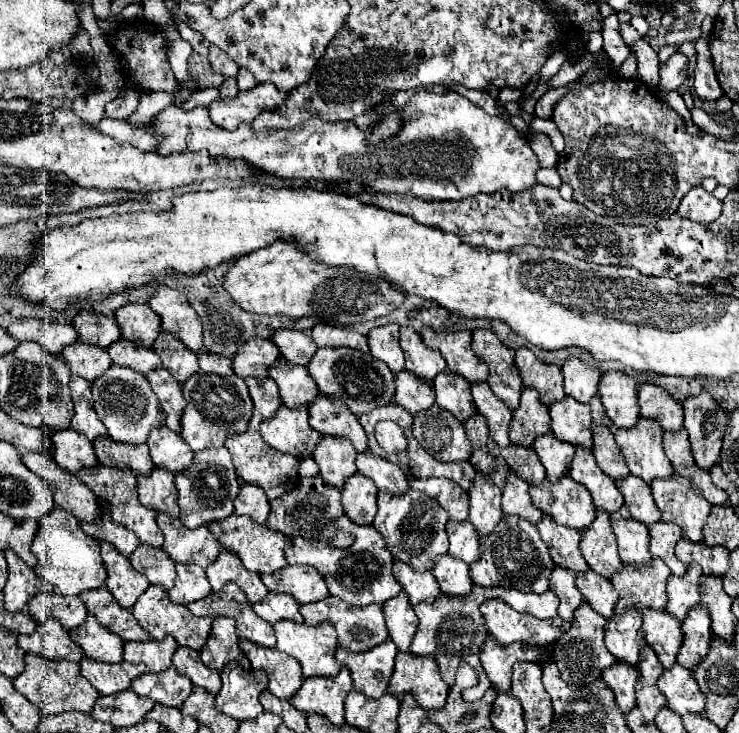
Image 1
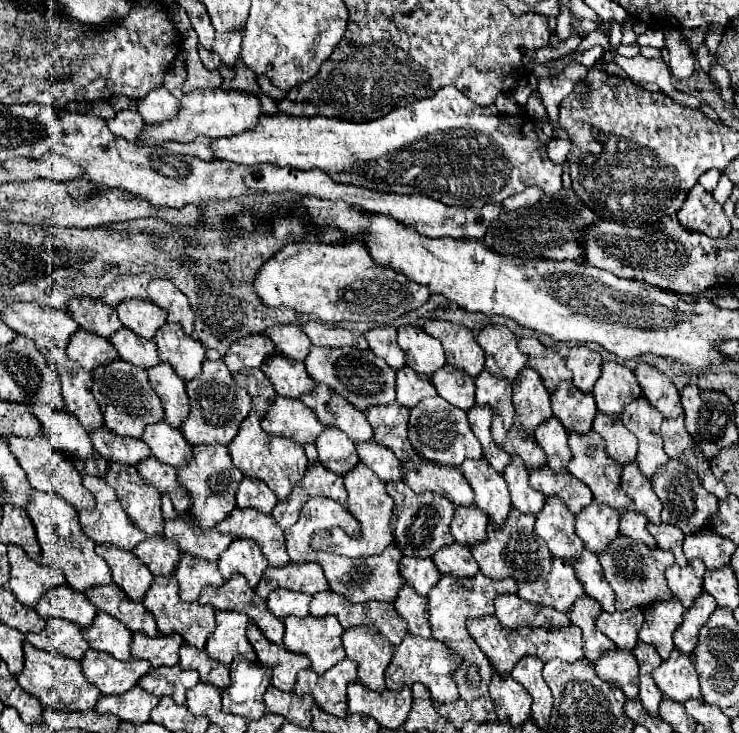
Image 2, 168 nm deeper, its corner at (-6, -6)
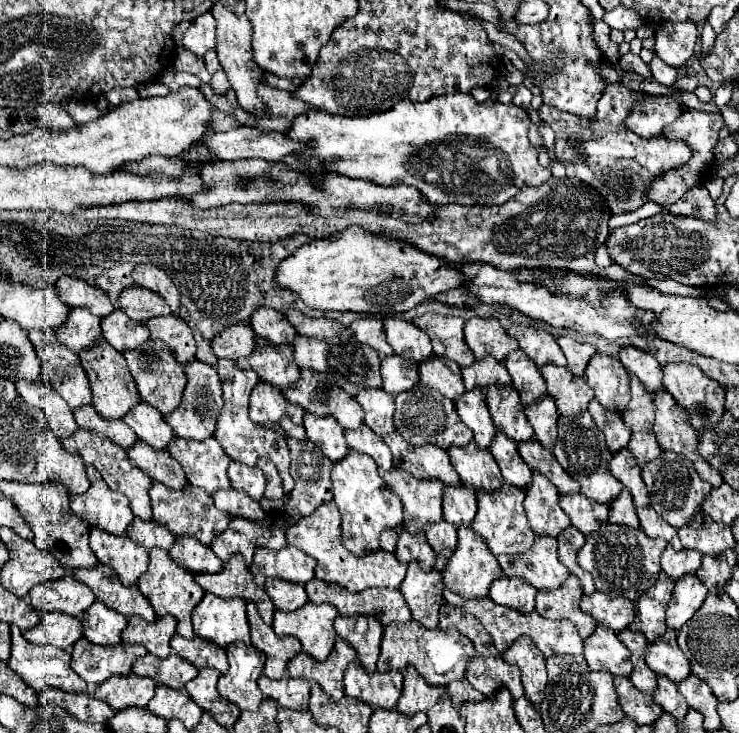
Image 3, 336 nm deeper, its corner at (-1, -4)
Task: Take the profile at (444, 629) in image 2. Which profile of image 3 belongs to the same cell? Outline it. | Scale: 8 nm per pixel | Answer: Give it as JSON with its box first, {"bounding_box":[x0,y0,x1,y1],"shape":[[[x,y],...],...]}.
{"bounding_box":[443,524,501,598],"shape":[[[461,524],[459,526],[459,544],[455,554],[451,556],[447,568],[443,570],[443,582],[451,592],[457,592],[465,598],[485,598],[489,596],[489,586],[493,580],[497,580],[501,576],[501,566],[497,562],[497,558],[489,552],[485,540],[471,530],[469,526]]]}

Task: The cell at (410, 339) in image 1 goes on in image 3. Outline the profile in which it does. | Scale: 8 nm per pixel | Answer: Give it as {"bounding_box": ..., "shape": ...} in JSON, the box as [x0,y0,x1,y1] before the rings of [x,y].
{"bounding_box":[383,316,433,362],"shape":[[[389,316],[383,320],[383,328],[387,334],[387,342],[401,358],[423,362],[429,356],[433,356],[429,336],[421,332],[413,322],[405,322],[401,318]]]}

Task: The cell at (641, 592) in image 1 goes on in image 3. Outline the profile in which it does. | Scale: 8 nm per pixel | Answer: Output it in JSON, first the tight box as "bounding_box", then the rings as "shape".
{"bounding_box":[577,524,667,600],"shape":[[[603,524],[597,532],[591,532],[585,538],[583,548],[577,552],[579,566],[587,570],[593,580],[595,588],[613,598],[629,598],[637,600],[645,588],[653,586],[653,580],[659,576],[659,556],[665,550],[667,542],[663,538],[649,538],[641,528],[617,526],[617,524]]]}

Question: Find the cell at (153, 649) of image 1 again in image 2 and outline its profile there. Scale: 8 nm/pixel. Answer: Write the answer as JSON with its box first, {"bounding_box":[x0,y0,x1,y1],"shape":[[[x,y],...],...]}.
{"bounding_box":[130,634,182,668],"shape":[[[134,634],[130,644],[132,658],[148,660],[154,668],[160,666],[174,666],[178,664],[178,650],[182,646],[182,638],[178,634],[146,638],[144,634]]]}

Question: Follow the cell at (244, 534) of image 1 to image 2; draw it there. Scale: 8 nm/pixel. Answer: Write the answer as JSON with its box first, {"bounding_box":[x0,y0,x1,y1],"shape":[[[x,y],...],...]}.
{"bounding_box":[216,510,290,566],"shape":[[[234,510],[230,518],[224,518],[216,526],[218,532],[230,534],[232,538],[254,540],[268,560],[268,566],[288,566],[290,558],[286,554],[286,542],[282,528],[268,514],[258,514],[258,510]]]}

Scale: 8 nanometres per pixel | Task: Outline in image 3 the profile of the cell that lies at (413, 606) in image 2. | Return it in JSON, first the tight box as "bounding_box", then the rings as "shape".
{"bounding_box":[401,562,443,628],"shape":[[[411,562],[407,576],[401,584],[401,594],[405,596],[413,620],[421,622],[425,628],[435,628],[439,622],[439,608],[443,604],[441,588],[443,576],[437,570],[425,572],[419,562]]]}

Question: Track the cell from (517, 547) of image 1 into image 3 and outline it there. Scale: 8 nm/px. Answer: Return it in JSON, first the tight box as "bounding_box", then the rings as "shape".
{"bounding_box":[471,480,533,556],"shape":[[[501,480],[501,486],[493,492],[481,492],[477,490],[477,516],[471,524],[471,528],[481,534],[489,546],[489,550],[499,556],[499,554],[525,554],[533,546],[533,530],[529,526],[525,508],[525,490],[515,488],[507,480]]]}

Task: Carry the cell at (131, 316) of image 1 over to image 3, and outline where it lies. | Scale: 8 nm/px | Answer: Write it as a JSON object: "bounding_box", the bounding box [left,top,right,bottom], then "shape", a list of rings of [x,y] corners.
{"bounding_box":[119,286,171,324],"shape":[[[141,286],[125,288],[119,296],[119,308],[129,314],[131,320],[137,320],[141,324],[147,324],[147,320],[153,316],[171,314],[171,308],[161,296],[157,296],[157,292]]]}

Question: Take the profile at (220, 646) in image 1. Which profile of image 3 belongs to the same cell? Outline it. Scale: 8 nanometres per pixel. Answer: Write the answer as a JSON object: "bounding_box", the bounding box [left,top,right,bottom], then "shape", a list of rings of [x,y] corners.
{"bounding_box":[191,592,251,648],"shape":[[[205,592],[201,602],[193,608],[191,618],[195,634],[215,642],[217,646],[225,648],[237,640],[251,644],[243,598],[225,600]]]}

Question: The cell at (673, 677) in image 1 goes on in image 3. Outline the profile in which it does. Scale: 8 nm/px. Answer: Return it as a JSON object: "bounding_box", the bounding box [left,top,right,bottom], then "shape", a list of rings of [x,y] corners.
{"bounding_box":[645,628,691,684],"shape":[[[667,628],[667,632],[659,640],[647,646],[645,662],[655,674],[667,676],[675,684],[679,684],[681,680],[685,680],[685,676],[691,674],[689,662],[677,646],[677,632],[673,632],[673,628]]]}

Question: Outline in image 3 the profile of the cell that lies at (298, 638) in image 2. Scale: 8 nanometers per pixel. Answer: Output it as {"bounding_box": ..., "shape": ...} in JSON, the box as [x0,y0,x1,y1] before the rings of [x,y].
{"bounding_box":[273,602,335,662],"shape":[[[307,602],[295,612],[275,610],[273,630],[281,636],[297,636],[303,644],[303,650],[321,662],[329,656],[335,644],[335,616],[335,606]]]}

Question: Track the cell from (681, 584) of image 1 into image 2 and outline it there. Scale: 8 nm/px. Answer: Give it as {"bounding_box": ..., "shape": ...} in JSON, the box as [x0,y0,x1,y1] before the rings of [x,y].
{"bounding_box":[666,560,706,608],"shape":[[[692,560],[688,562],[686,568],[680,568],[678,564],[674,564],[670,570],[666,570],[668,588],[682,602],[684,608],[690,608],[694,600],[704,592],[702,590],[704,572],[706,572],[706,566],[702,560]]]}

